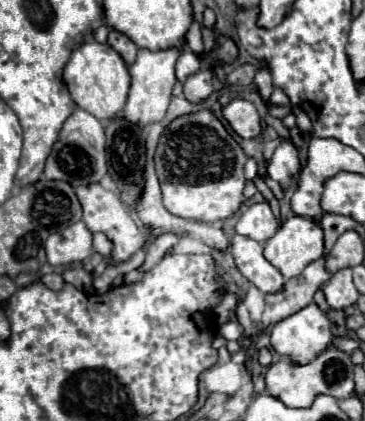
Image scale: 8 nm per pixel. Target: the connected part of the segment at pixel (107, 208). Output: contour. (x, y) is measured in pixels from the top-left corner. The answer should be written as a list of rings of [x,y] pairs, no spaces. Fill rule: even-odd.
[[[94,184],[94,186],[78,186],[76,188],[76,194],[78,194],[78,200],[82,204],[82,210],[86,214],[86,226],[88,230],[92,232],[104,232],[112,244],[114,244],[114,250],[110,254],[110,264],[118,264],[118,262],[124,262],[128,260],[134,252],[138,252],[146,240],[146,230],[138,228],[134,218],[130,216],[130,212],[126,210],[126,206],[120,202],[120,198],[106,190],[102,184]]]

